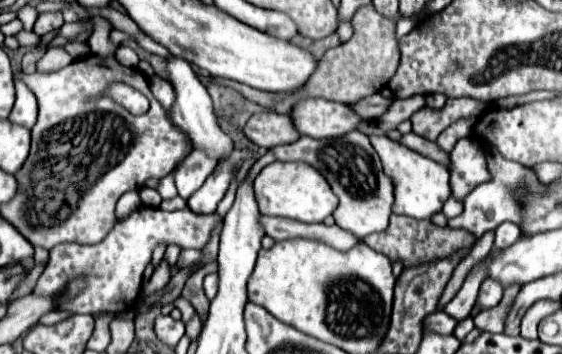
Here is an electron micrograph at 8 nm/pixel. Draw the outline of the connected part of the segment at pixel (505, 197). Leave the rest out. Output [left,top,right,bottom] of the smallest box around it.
[448,145,536,237]

